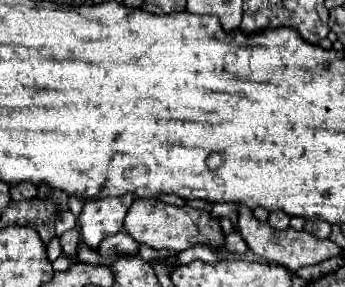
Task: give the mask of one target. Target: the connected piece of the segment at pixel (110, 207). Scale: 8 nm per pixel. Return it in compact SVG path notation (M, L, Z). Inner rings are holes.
M112 197L104 201L86 201L78 215L82 241L96 249L106 237L116 235L122 229L124 215L128 213L134 197Z

